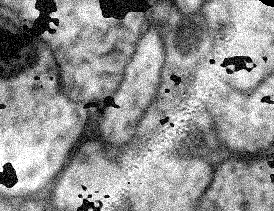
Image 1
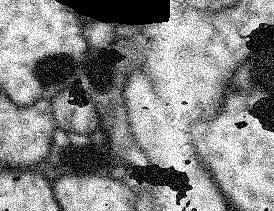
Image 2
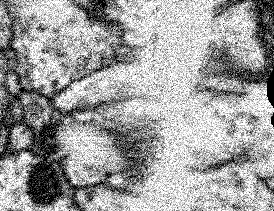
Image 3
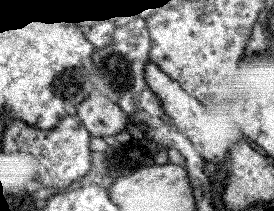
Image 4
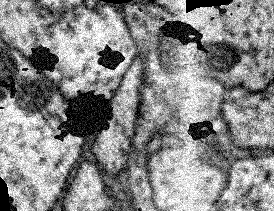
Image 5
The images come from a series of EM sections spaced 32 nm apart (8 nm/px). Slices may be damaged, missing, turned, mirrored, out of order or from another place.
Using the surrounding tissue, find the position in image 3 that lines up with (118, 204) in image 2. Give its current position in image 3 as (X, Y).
(218, 106)

